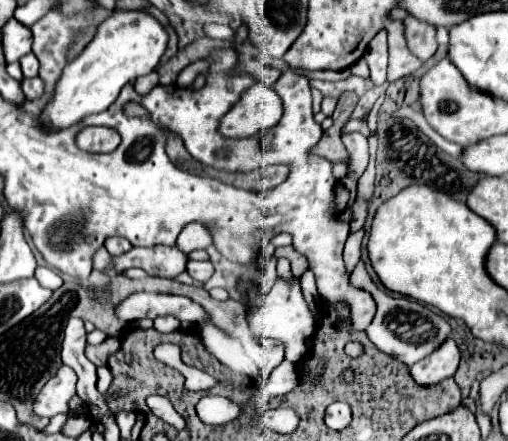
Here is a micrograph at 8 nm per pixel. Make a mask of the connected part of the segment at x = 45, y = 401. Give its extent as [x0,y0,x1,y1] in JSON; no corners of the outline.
[34,365,77,416]

